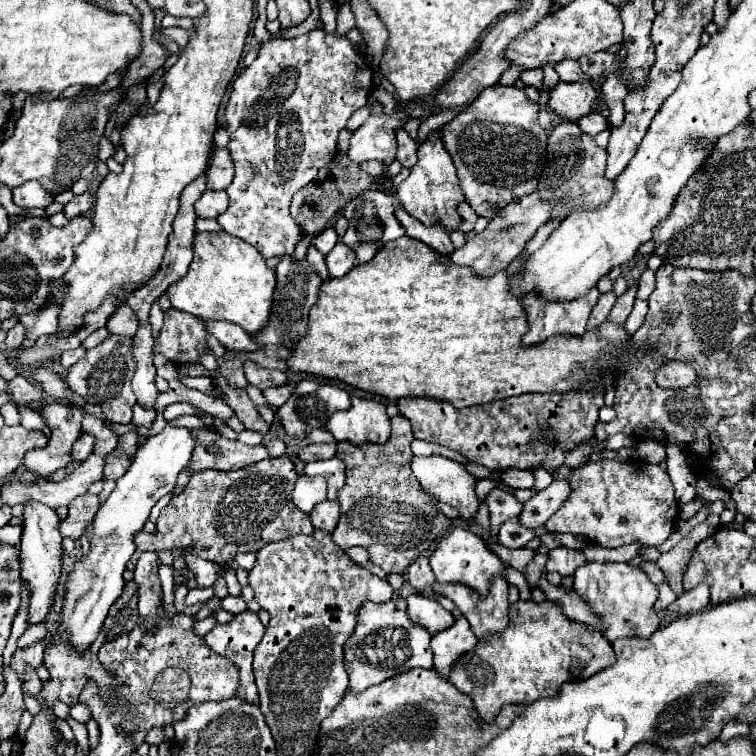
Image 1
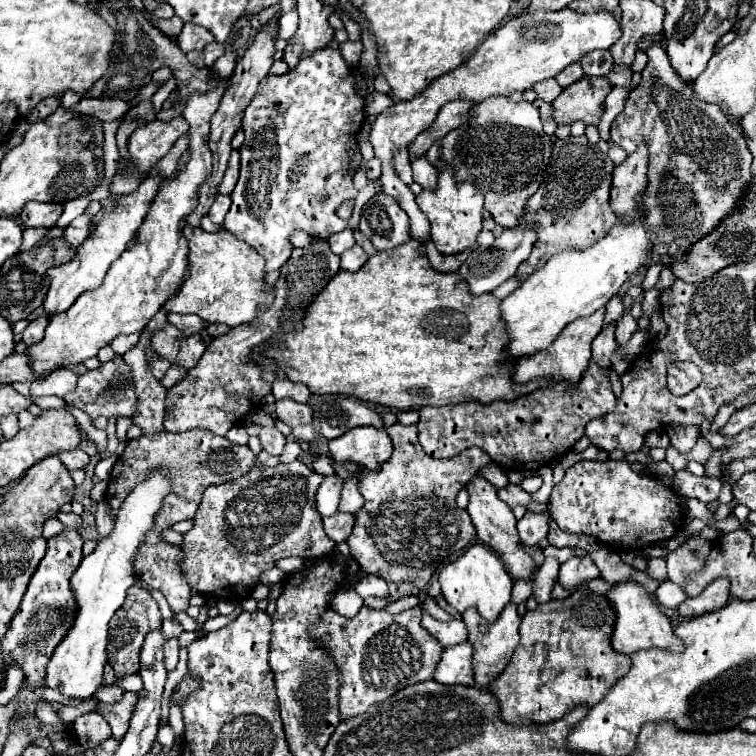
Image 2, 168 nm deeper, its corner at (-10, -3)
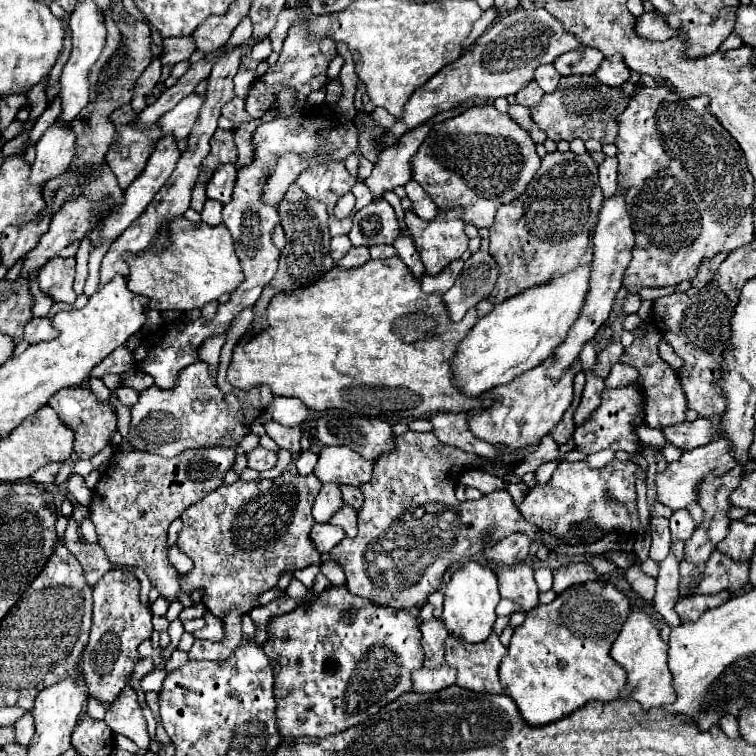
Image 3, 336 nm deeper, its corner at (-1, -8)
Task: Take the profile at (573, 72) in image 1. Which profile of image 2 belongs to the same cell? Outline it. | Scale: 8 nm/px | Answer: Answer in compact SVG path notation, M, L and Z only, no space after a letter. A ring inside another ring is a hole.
M574 63L574 65L568 65L562 73L558 73L554 79L558 81L558 85L560 87L568 87L568 85L572 85L574 81L578 81L578 79L582 79L584 77L584 71L582 71L582 67L578 65L578 63Z

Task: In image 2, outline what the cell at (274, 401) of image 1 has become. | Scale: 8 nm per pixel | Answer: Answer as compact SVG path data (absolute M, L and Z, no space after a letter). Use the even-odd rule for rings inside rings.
M276 401L276 419L286 423L290 429L296 429L298 425L310 425L314 421L310 405L300 405L296 401Z

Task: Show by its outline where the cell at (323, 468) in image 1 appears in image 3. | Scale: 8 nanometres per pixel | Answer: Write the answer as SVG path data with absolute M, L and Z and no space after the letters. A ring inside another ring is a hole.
M343 502L343 506L333 514L333 518L329 522L341 526L347 532L347 536L355 536L357 534L357 512L347 502Z

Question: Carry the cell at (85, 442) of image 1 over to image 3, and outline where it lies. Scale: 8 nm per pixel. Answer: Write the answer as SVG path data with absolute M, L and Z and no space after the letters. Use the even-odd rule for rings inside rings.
M49 462L47 466L43 466L41 470L37 470L33 476L31 476L31 480L35 482L35 484L51 484L53 480L55 480L55 476L57 476L57 472L59 472L59 462Z

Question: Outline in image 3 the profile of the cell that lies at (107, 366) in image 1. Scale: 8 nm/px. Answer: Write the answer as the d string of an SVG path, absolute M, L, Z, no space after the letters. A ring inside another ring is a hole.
M85 386L63 388L57 394L53 394L47 404L57 412L61 422L75 432L75 454L79 458L93 458L111 442L111 436L117 430L115 410L109 404L99 402L97 396L91 392L91 388L85 388Z

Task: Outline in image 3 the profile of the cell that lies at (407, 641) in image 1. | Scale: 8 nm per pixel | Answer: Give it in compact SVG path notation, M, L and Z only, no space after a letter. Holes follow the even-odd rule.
M333 586L321 592L317 600L307 606L273 618L267 626L271 646L263 644L269 658L279 654L279 668L275 672L275 702L277 728L281 736L329 736L339 734L367 718L375 716L385 704L393 702L403 692L413 688L411 672L423 666L421 630L409 610L381 608L367 604L363 598L349 594L345 586Z

